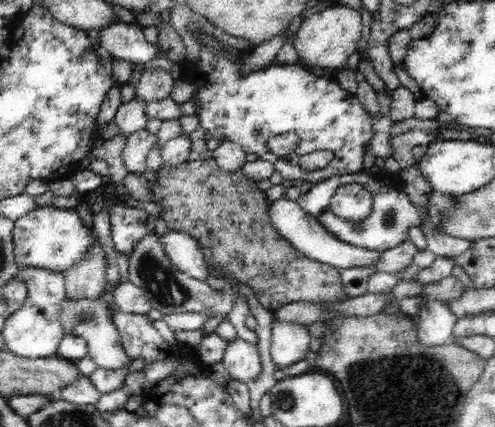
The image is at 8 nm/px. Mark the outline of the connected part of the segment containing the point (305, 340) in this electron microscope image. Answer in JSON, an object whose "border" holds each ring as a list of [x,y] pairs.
{"border":[[[275,318],[272,322],[270,354],[275,366],[286,368],[304,360],[312,342],[307,326],[298,322],[280,322]]]}

